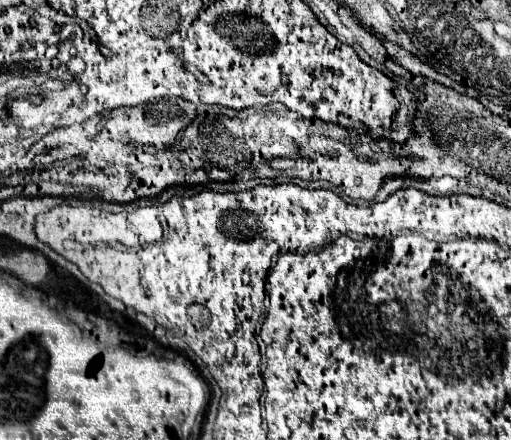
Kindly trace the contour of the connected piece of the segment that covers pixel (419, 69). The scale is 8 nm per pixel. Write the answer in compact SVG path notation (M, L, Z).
M378 36L378 40L382 42L382 46L386 48L386 52L390 54L390 58L396 62L396 64L400 64L402 68L406 68L406 70L410 70L412 74L416 74L416 76L426 76L426 78L434 78L434 70L428 66L428 64L424 64L424 62L420 62L420 58L416 58L414 54L410 54L408 50L404 50L402 46L398 46L398 44L394 44L394 42L390 42L390 40L384 40L382 36Z

